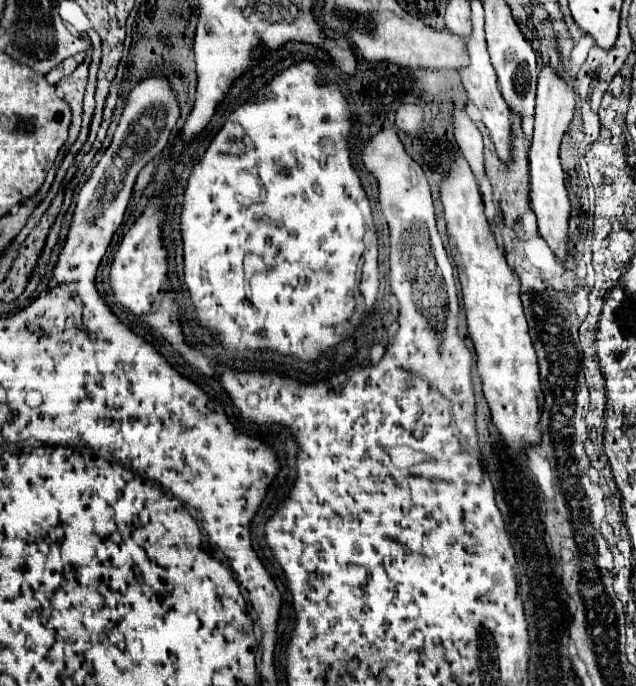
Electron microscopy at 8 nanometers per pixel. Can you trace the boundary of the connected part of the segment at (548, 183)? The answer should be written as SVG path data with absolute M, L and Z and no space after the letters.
M543 67L537 83L537 105L535 105L535 133L529 151L531 159L531 207L537 217L539 235L547 241L551 251L565 259L567 255L567 219L569 219L569 197L565 189L565 173L559 163L561 137L567 131L575 107L573 89L555 73L553 67Z

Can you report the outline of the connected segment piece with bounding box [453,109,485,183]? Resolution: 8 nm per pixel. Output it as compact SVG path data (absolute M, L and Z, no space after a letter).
M463 109L453 111L455 117L455 139L467 163L471 165L473 175L481 183L485 177L485 161L483 161L483 139L477 125L467 117Z

